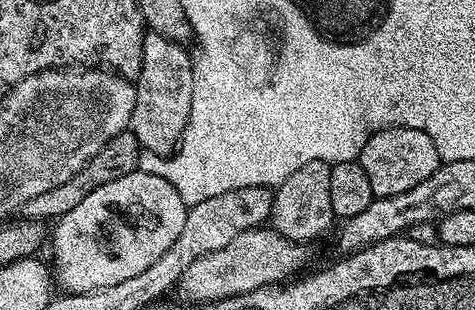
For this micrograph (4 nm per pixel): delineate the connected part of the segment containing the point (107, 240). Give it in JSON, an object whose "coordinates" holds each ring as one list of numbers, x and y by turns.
{"coordinates":[[139,169,89,192,72,212,53,223,54,230,52,226,52,266,57,281,62,281,61,289,71,294,90,294,140,276,172,248,172,240,184,229,187,209,180,192,168,180]]}

